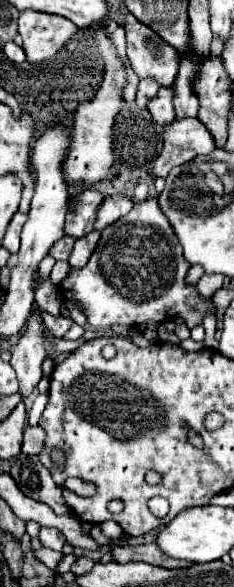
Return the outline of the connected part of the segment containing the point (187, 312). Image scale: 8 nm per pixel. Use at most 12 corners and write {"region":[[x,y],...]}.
{"region":[[157,198],[61,284],[93,328],[215,314]]}

